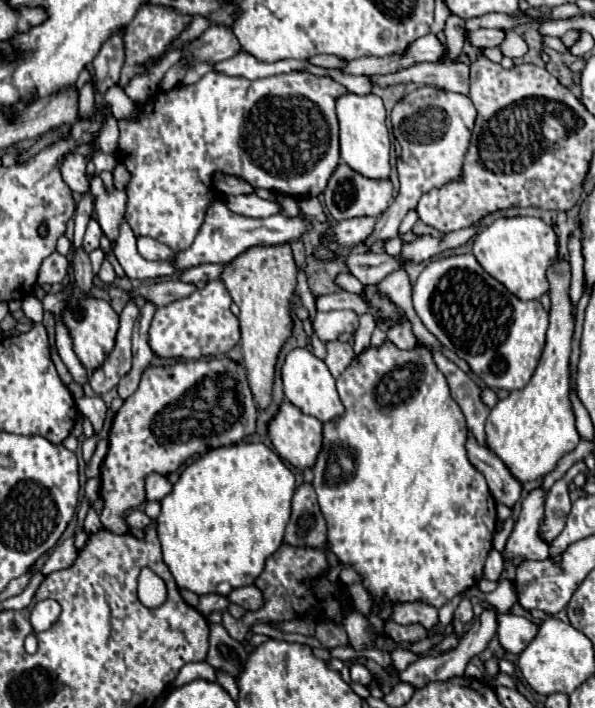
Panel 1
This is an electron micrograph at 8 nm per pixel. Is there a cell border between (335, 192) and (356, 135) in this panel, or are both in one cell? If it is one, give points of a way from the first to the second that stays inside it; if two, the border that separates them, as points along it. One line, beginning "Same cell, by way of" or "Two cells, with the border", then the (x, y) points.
Two cells, with the border (341, 161), (349, 164), (350, 168), (353, 168), (356, 172), (362, 173), (362, 176), (375, 179), (389, 178)

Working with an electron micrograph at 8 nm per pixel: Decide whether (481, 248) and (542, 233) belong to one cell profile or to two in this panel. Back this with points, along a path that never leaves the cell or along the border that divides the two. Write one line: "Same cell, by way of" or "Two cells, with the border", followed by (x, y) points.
Same cell, by way of (512, 227)

